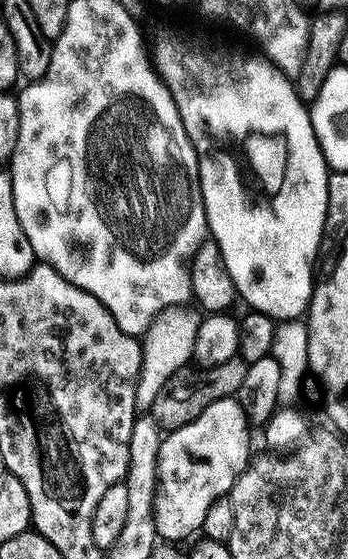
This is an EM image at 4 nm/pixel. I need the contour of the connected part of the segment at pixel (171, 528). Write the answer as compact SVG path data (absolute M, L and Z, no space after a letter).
M227 397L210 403L210 407L206 407L206 411L202 411L189 425L171 430L161 440L158 459L154 462L160 490L154 493L152 503L152 518L156 520L157 538L168 543L180 543L183 537L196 532L199 534L203 530L206 511L210 511L210 507L219 497L231 494L232 484L240 478L240 472L248 465L248 432L248 417L242 411L239 401L235 397Z

